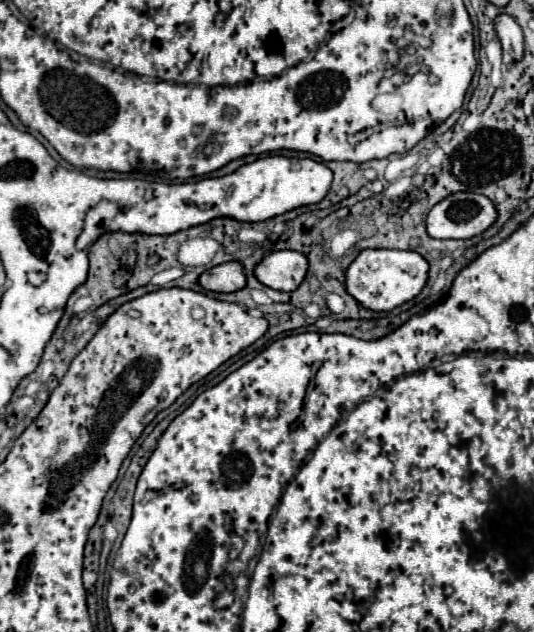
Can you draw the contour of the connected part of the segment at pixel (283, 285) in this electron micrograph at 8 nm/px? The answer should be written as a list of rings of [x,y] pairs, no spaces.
[[[294,250],[270,252],[256,266],[256,278],[262,284],[282,292],[296,290],[302,284],[306,272],[308,272],[308,258],[302,252]]]

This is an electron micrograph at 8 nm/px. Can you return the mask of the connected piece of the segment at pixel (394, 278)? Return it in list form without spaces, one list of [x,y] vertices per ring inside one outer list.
[[[362,250],[346,270],[348,292],[366,308],[388,312],[416,298],[428,280],[428,262],[414,250]]]

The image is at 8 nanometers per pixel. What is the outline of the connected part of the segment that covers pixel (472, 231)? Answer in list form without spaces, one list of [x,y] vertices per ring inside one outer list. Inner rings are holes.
[[[456,192],[438,202],[428,214],[432,238],[472,238],[488,230],[498,218],[490,198],[472,192]]]

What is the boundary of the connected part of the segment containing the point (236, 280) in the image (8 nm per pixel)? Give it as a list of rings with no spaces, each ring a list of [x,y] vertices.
[[[226,262],[206,270],[200,276],[200,286],[212,292],[236,292],[246,286],[246,274],[240,262]]]

